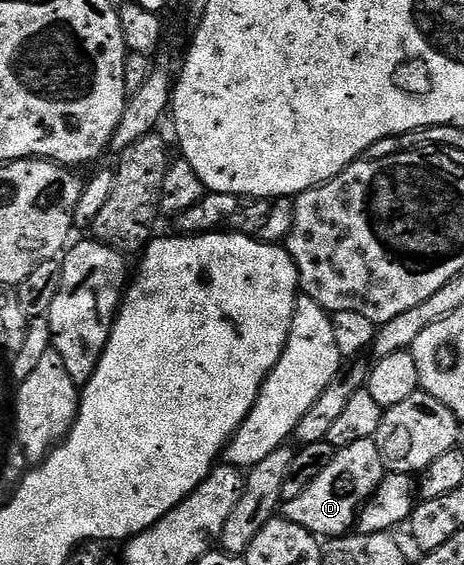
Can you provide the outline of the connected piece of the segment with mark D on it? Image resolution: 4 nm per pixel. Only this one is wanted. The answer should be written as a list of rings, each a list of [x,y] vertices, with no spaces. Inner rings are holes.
[[[375,440],[353,441],[353,445],[336,450],[333,461],[329,461],[321,477],[317,477],[317,481],[313,481],[313,485],[297,497],[297,501],[282,504],[282,518],[293,521],[293,525],[301,525],[301,529],[309,529],[309,533],[324,540],[338,539],[356,526],[363,504],[375,492],[384,474],[385,468]]]

